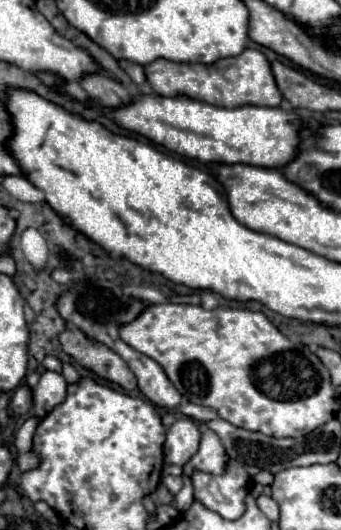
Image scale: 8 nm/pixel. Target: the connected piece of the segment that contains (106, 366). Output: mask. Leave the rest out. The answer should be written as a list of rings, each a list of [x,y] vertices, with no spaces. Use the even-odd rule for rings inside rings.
[[[80,329],[62,331],[60,343],[70,357],[74,357],[82,367],[94,371],[98,377],[112,381],[126,391],[136,389],[136,377],[130,367],[112,349],[86,337]]]

